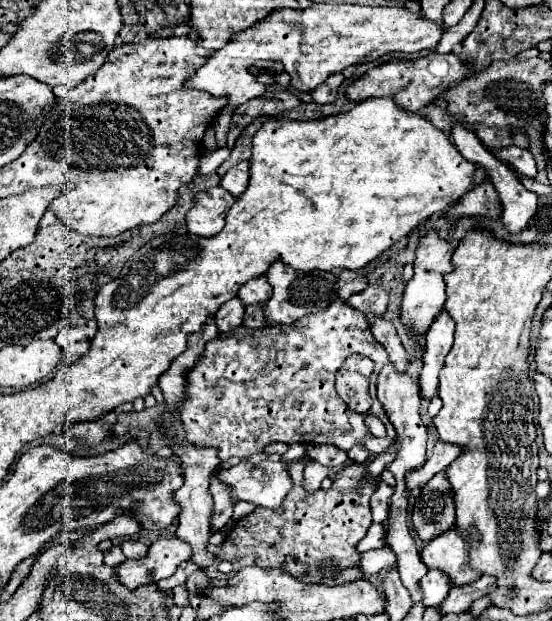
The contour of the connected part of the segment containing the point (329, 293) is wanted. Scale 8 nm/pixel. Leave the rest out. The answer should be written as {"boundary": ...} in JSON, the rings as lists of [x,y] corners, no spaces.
{"boundary":[[[276,260],[270,266],[270,270],[266,272],[266,278],[272,286],[272,296],[264,304],[264,314],[266,314],[268,324],[292,324],[306,314],[324,310],[328,306],[328,302],[334,302],[338,298],[338,284],[336,284],[338,278],[332,272],[314,270],[308,274],[300,274],[300,272],[292,270],[290,266],[286,266],[282,260],[280,262]]]}

